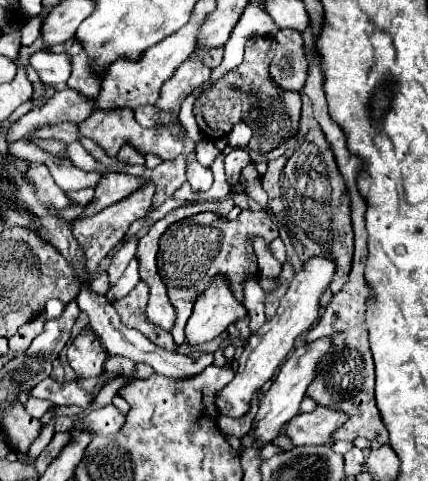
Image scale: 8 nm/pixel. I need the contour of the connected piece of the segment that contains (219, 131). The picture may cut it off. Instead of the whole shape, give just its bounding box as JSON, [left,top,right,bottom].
[194,37,302,153]

